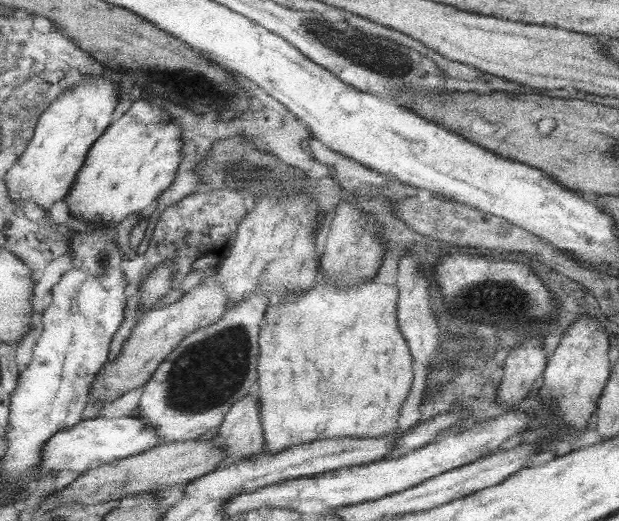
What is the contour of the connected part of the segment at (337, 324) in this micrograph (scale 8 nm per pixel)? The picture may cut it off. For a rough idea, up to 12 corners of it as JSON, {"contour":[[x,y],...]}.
{"contour":[[317,285],[259,337],[265,451],[396,434],[438,327],[395,285]]}

